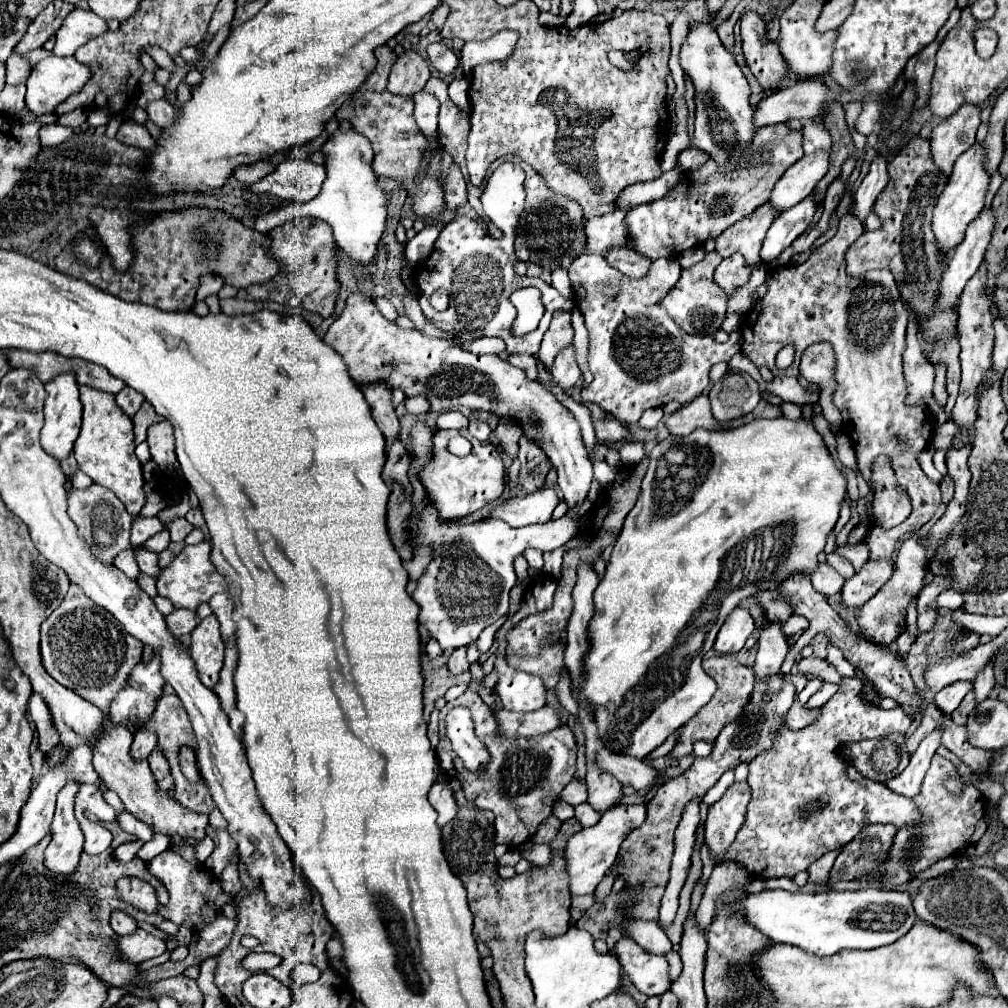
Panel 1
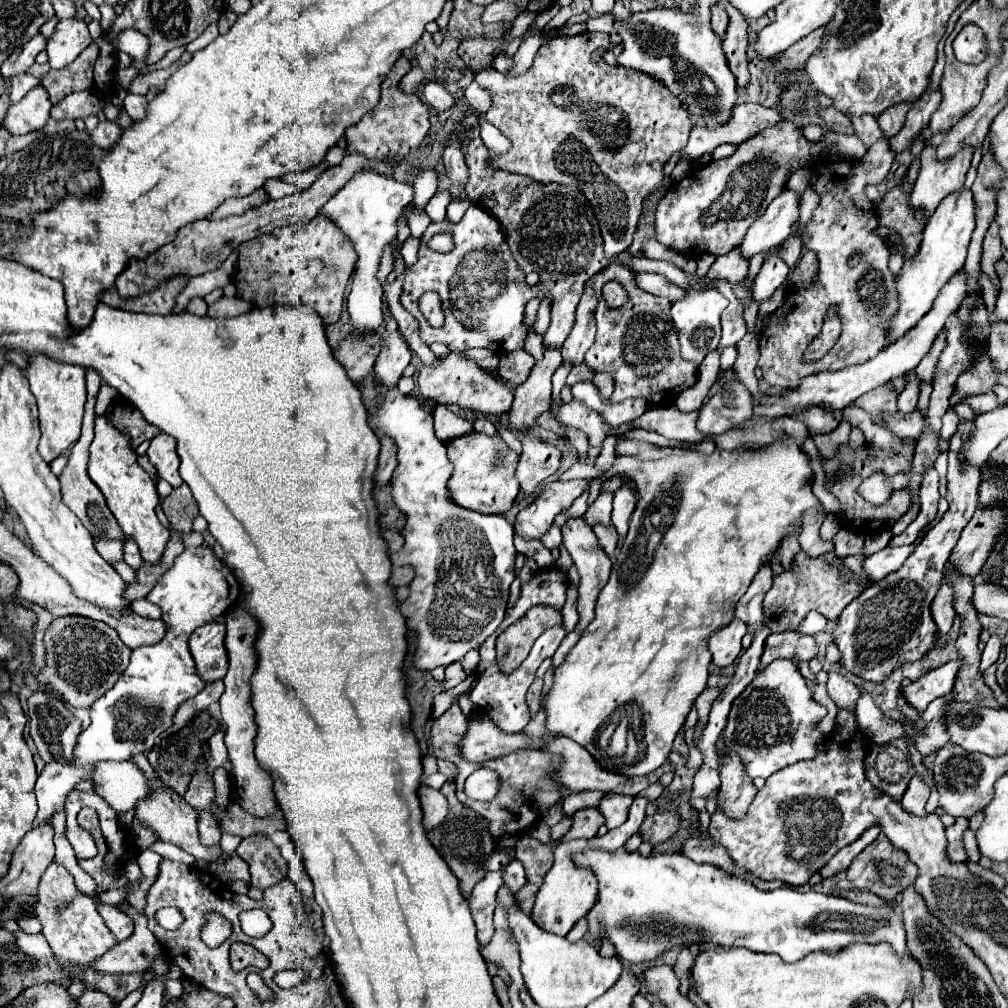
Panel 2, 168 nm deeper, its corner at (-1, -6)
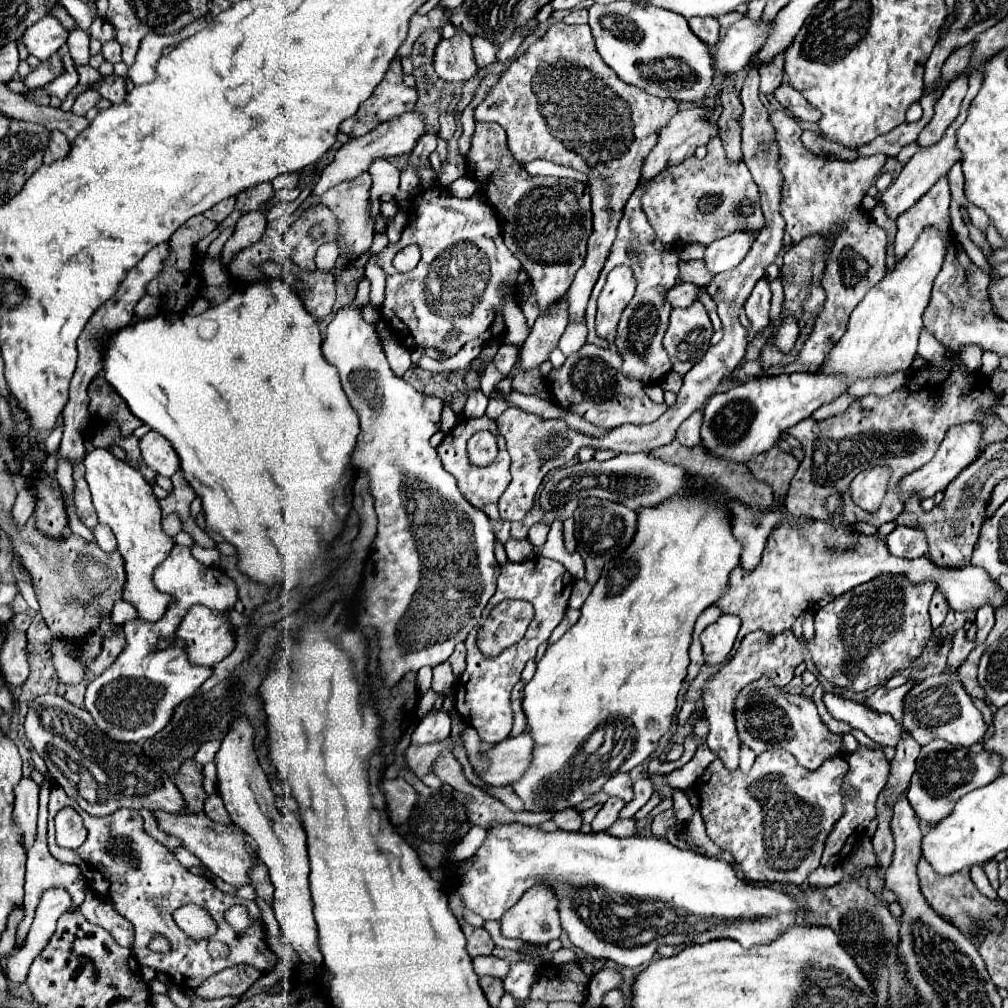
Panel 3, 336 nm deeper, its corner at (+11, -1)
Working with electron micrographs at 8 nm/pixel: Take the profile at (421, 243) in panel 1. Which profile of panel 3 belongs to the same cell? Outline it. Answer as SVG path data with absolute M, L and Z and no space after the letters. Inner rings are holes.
M462 176L458 180L454 180L450 186L448 186L450 194L456 196L456 198L472 198L474 192L478 190L478 182L472 178L472 176Z

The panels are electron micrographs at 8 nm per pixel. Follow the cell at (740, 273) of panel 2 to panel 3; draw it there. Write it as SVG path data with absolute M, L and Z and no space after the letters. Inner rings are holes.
M680 260L678 262L680 268L680 282L690 282L696 286L706 286L712 280L712 274L708 274L704 270L704 260Z

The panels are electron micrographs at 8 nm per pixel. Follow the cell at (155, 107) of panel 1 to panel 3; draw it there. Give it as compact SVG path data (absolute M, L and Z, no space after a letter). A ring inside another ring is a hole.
M108 74L102 78L102 84L98 86L98 92L102 98L110 100L112 104L120 104L126 96L126 84L124 78L118 74Z

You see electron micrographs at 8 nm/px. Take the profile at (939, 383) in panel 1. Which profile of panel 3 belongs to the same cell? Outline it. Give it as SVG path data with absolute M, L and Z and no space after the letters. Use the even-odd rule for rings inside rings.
M964 346L960 352L958 352L960 360L964 360L964 364L968 366L968 370L976 372L980 370L980 358L982 358L982 350L978 346Z

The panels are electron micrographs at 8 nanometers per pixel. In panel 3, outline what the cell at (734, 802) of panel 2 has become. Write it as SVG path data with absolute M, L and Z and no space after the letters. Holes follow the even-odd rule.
M760 630L748 634L742 642L736 654L730 658L730 662L716 672L702 688L702 700L706 708L706 718L710 722L710 734L706 738L710 750L718 754L718 758L724 762L728 770L738 770L738 754L740 754L740 738L736 732L736 718L734 718L734 704L740 694L740 690L758 678L766 676L772 678L772 682L780 688L784 688L792 676L794 668L802 662L802 646L798 638L788 630L784 634L778 634L774 638L768 638L766 634L760 634Z

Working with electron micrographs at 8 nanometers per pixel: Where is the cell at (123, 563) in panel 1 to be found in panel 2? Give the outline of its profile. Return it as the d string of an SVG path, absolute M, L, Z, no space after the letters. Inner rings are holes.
M98 539L96 543L96 551L108 561L108 563L114 563L114 561L122 561L124 557L124 543L122 541L110 541L110 539Z

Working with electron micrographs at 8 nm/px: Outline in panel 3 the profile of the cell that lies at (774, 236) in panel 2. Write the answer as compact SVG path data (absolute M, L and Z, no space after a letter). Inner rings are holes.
M736 232L736 234L730 234L726 238L712 242L704 254L708 272L720 274L720 272L736 268L748 254L752 242L754 242L754 238L748 238L748 234L744 234L744 232Z

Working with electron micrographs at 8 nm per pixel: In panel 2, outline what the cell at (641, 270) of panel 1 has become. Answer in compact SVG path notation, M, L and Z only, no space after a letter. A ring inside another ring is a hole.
M634 273L636 277L636 285L652 295L662 295L670 301L680 299L680 295L684 295L684 289L680 289L678 285L674 285L672 281L668 281L666 277L658 275L658 273Z

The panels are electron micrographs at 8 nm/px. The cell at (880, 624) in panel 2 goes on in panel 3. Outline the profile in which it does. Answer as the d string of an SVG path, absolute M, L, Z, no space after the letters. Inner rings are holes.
M874 578L864 586L856 586L854 590L838 596L828 606L816 612L814 622L814 638L808 642L808 650L812 654L812 662L818 672L834 686L848 688L852 692L862 692L872 686L884 684L894 672L908 668L924 650L932 628L928 616L928 604L934 594L932 582L922 582L920 586L912 586L906 578Z

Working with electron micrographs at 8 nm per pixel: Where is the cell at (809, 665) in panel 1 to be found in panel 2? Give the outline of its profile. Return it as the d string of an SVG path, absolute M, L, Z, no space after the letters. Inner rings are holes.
M834 671L828 673L828 685L826 685L826 689L828 689L828 695L834 699L834 703L840 709L844 709L844 707L854 709L856 699L860 695L860 689L854 683L850 683L844 675L834 673Z

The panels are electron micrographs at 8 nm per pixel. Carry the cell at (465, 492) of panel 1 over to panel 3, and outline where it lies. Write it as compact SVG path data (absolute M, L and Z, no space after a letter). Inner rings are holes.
M482 416L482 418L464 418L464 420L460 420L454 428L452 428L452 432L442 440L442 444L440 444L440 448L438 448L438 456L440 456L440 460L442 460L442 466L444 466L444 470L448 470L454 478L456 478L456 482L458 482L458 490L464 494L464 498L472 504L472 506L476 506L476 508L482 508L484 504L488 504L488 502L498 502L500 500L500 496L504 494L504 490L508 488L508 484L510 484L510 456L508 456L508 450L506 450L506 442L504 442L504 438L500 438L500 432L498 432L498 428L496 428L496 422L494 420L490 420L488 416ZM480 430L488 430L488 432L492 432L496 438L498 438L498 456L496 456L496 460L490 464L490 466L474 466L470 460L468 460L468 456L466 456L466 442L468 442L468 438L472 436L472 434L476 434L476 432L480 432Z

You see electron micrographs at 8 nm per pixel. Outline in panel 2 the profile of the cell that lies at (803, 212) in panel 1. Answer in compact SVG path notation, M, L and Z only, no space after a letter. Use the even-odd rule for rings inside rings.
M774 247L770 251L764 253L764 263L758 271L758 275L754 277L754 287L752 287L752 293L754 293L754 299L760 303L762 299L768 299L772 297L772 293L782 285L782 281L788 277L788 267L786 263L780 259L778 255L778 249L780 247Z

